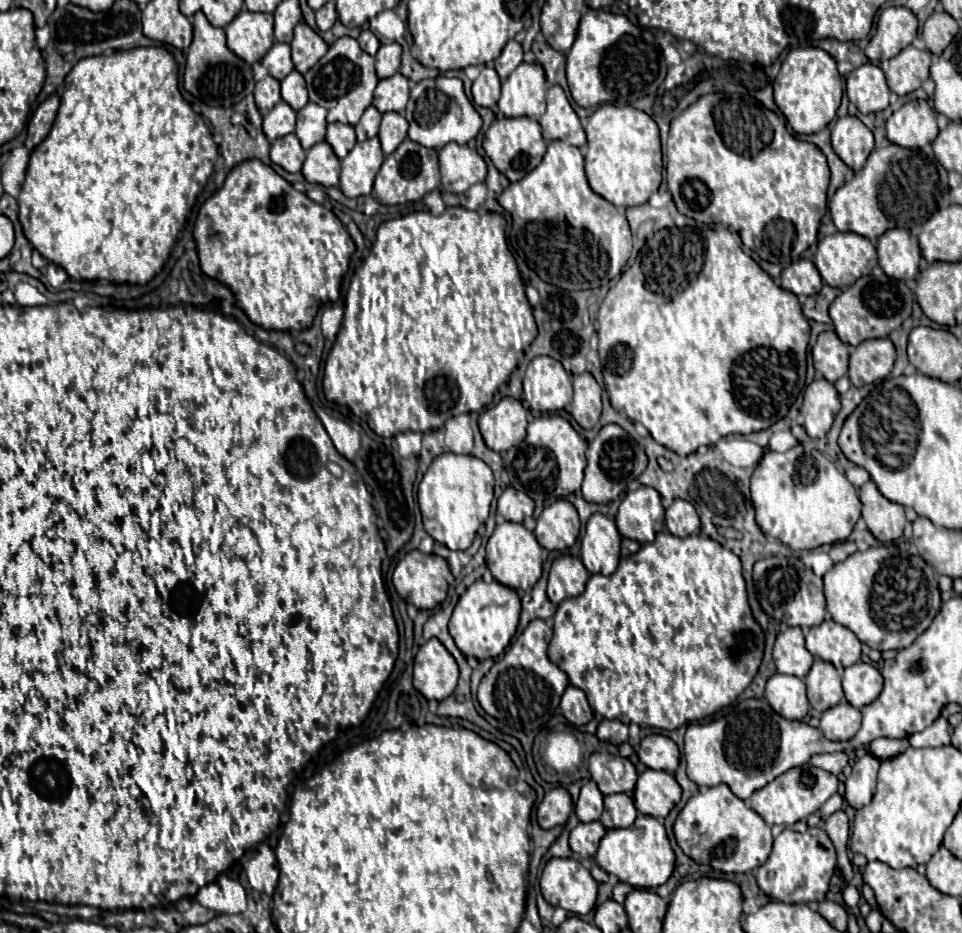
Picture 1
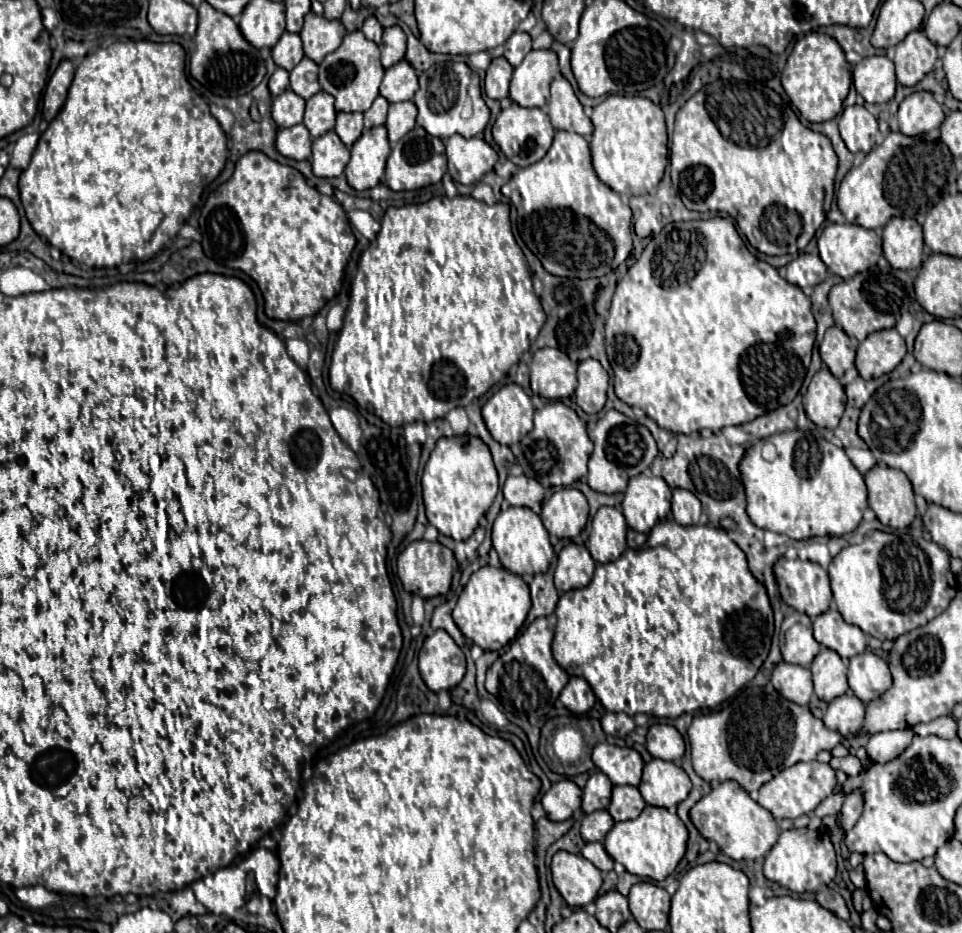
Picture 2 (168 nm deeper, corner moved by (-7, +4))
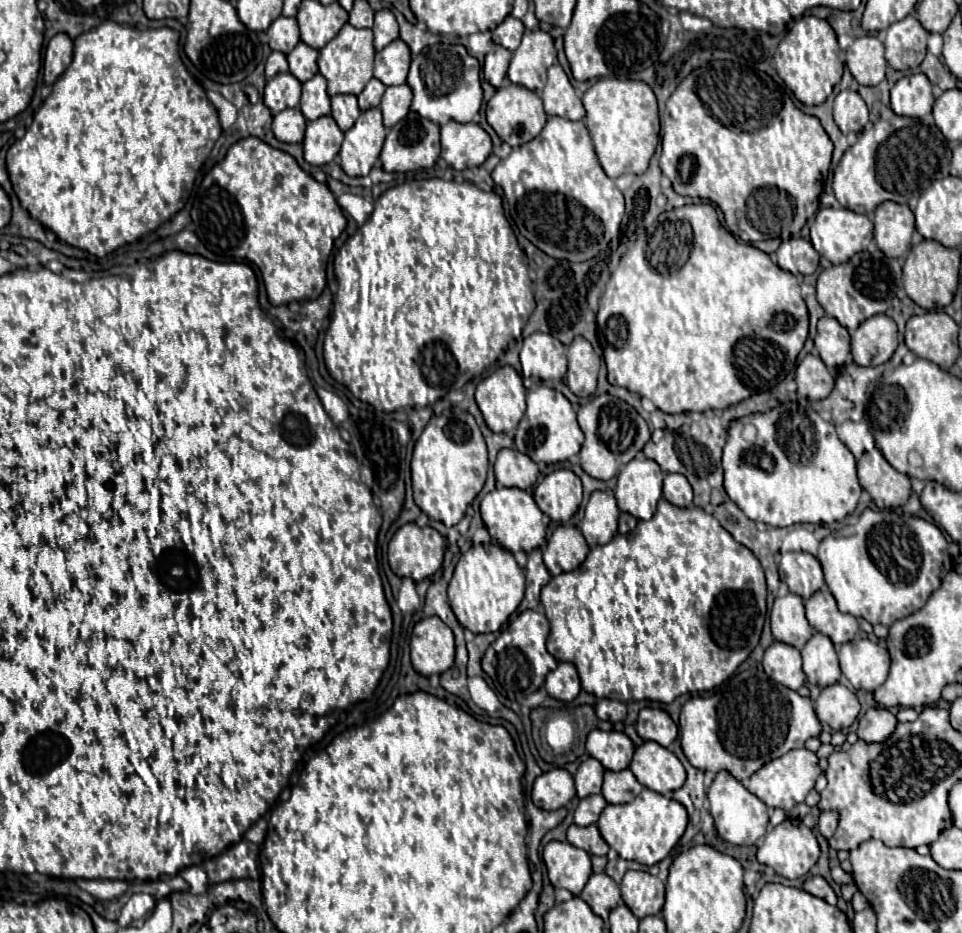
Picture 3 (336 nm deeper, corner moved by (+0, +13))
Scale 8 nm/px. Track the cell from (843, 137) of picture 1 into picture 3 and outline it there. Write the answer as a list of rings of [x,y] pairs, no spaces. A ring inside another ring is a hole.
[[[845,89],[835,97],[833,103],[833,119],[839,125],[841,133],[861,133],[869,121],[869,111],[865,101],[857,91]]]

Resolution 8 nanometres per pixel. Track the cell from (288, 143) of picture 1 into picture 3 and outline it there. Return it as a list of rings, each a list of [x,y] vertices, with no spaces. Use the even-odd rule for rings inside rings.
[[[285,109],[273,117],[273,133],[283,143],[301,143],[305,135],[305,117],[301,109]]]

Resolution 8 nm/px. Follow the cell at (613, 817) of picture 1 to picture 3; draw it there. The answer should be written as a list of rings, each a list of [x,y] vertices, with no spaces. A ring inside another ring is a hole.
[[[623,769],[619,773],[615,771],[605,771],[603,779],[603,797],[607,803],[629,803],[641,793],[643,785],[633,777],[629,769]]]

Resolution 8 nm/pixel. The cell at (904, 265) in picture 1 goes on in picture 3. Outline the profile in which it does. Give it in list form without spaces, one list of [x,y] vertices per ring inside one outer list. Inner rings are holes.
[[[893,201],[881,203],[875,209],[875,241],[877,247],[889,257],[903,257],[911,249],[915,231],[915,217],[907,205]]]

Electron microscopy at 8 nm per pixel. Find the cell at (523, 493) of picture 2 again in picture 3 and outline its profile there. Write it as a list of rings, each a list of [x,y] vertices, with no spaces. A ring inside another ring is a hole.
[[[501,449],[495,461],[495,477],[503,487],[517,487],[529,491],[537,481],[537,465],[519,451]]]

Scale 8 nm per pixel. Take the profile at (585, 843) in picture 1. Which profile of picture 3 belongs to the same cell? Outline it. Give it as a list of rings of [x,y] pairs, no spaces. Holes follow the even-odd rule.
[[[589,795],[589,797],[581,799],[575,809],[575,823],[579,827],[587,827],[587,825],[597,823],[597,819],[605,807],[607,807],[607,801],[601,795]]]

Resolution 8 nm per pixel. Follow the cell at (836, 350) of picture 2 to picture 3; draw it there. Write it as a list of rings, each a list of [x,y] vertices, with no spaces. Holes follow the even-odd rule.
[[[821,317],[817,323],[815,349],[823,363],[833,369],[841,367],[849,355],[849,333],[833,317]]]

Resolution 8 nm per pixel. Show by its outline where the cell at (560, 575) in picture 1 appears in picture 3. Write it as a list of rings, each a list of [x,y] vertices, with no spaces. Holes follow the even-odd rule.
[[[559,525],[549,539],[547,551],[543,553],[545,567],[549,573],[561,575],[565,571],[575,571],[587,557],[589,547],[577,527]]]

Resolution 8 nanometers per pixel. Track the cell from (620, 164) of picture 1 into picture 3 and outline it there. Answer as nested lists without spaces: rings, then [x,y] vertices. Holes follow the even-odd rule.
[[[599,79],[585,95],[583,95],[583,107],[587,111],[585,115],[585,127],[589,129],[595,155],[603,167],[603,171],[617,179],[625,173],[643,175],[649,167],[649,161],[655,153],[655,147],[659,143],[659,115],[657,115],[657,99],[651,91],[651,87],[643,81],[619,81],[619,79]]]

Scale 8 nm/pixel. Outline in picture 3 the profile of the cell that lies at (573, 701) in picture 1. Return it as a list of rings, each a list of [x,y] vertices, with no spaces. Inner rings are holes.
[[[559,663],[559,667],[547,675],[545,687],[551,697],[559,701],[573,701],[581,691],[581,679],[573,663]]]

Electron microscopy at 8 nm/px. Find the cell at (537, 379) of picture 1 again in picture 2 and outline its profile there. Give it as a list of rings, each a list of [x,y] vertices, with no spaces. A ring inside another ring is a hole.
[[[540,348],[534,354],[530,368],[530,382],[542,398],[562,400],[576,390],[576,362],[558,348]]]

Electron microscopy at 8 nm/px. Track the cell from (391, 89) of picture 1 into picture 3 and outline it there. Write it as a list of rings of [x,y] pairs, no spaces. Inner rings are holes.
[[[395,39],[375,55],[375,77],[387,87],[403,85],[409,73],[409,61],[409,47],[401,39]]]

